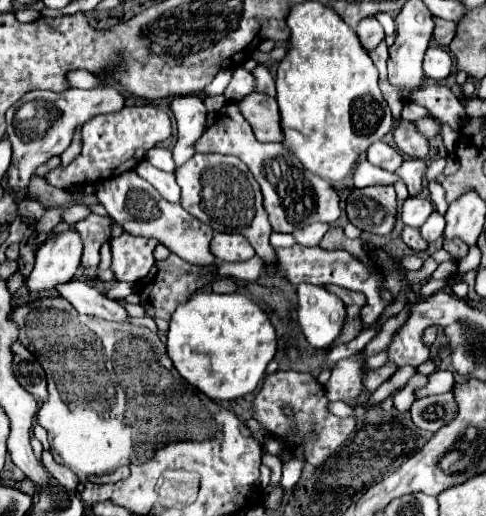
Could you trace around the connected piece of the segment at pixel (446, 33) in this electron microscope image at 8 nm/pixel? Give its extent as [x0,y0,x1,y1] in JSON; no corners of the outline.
[434,17,456,47]

